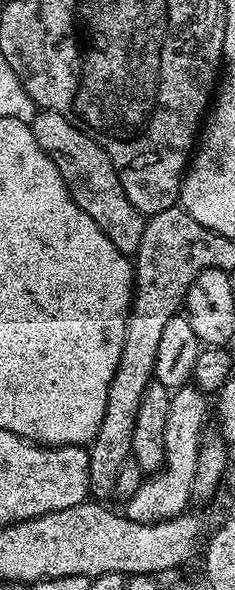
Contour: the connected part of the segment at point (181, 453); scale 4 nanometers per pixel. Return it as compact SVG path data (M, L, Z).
M196 386L178 388L170 395L165 431L165 465L158 472L142 479L139 490L135 490L130 500L124 501L124 515L140 524L154 524L175 518L190 507L189 502L194 499L192 483L199 459L201 435L207 428L205 419L209 416L205 400L206 393Z

